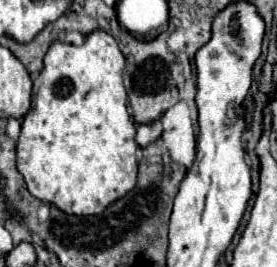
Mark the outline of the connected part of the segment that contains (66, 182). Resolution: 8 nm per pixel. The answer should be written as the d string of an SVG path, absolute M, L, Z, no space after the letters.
M94 30L84 38L84 44L66 44L54 40L44 56L44 68L34 80L34 96L28 114L22 118L22 132L16 142L18 170L26 180L32 196L56 204L66 214L90 216L100 214L110 202L118 200L136 186L136 124L130 120L126 106L126 90L122 84L126 60L116 40Z

